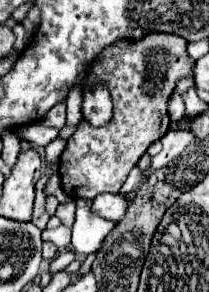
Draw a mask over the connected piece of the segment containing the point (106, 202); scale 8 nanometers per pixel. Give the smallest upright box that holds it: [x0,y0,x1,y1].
[92,194,130,222]

